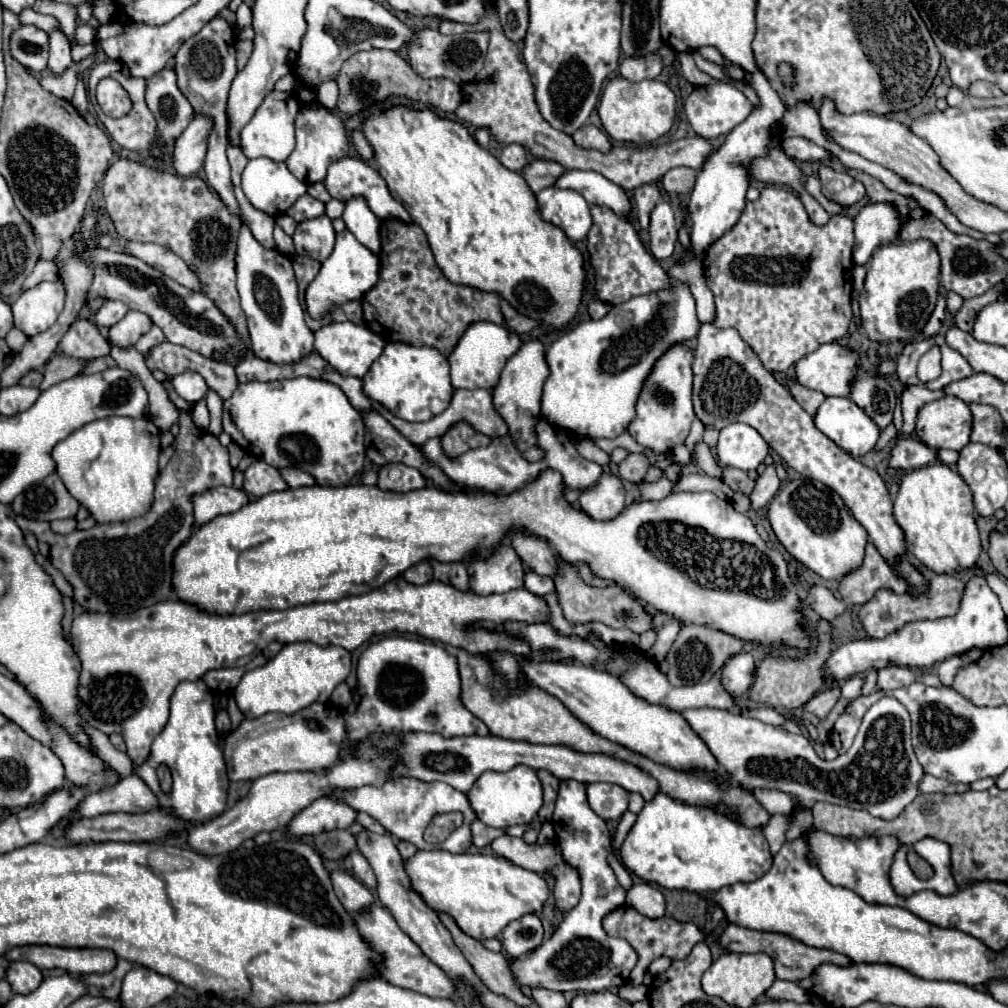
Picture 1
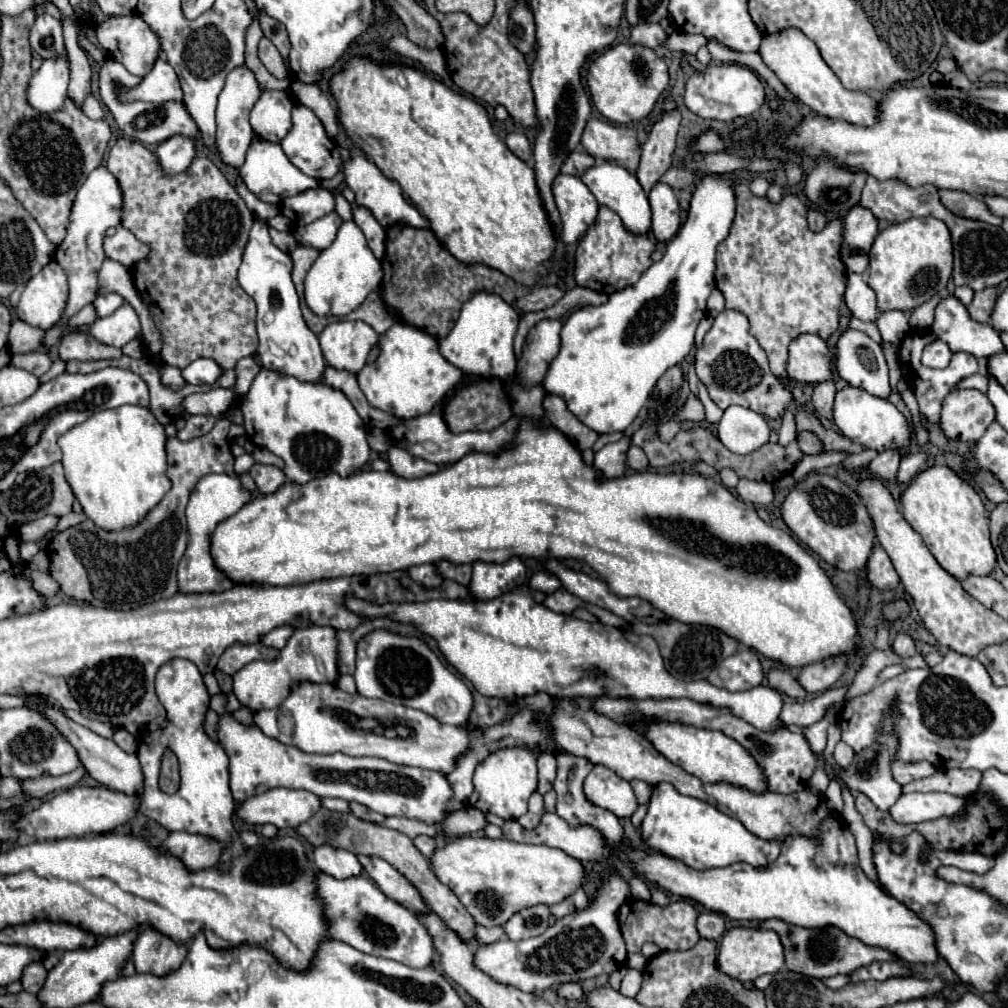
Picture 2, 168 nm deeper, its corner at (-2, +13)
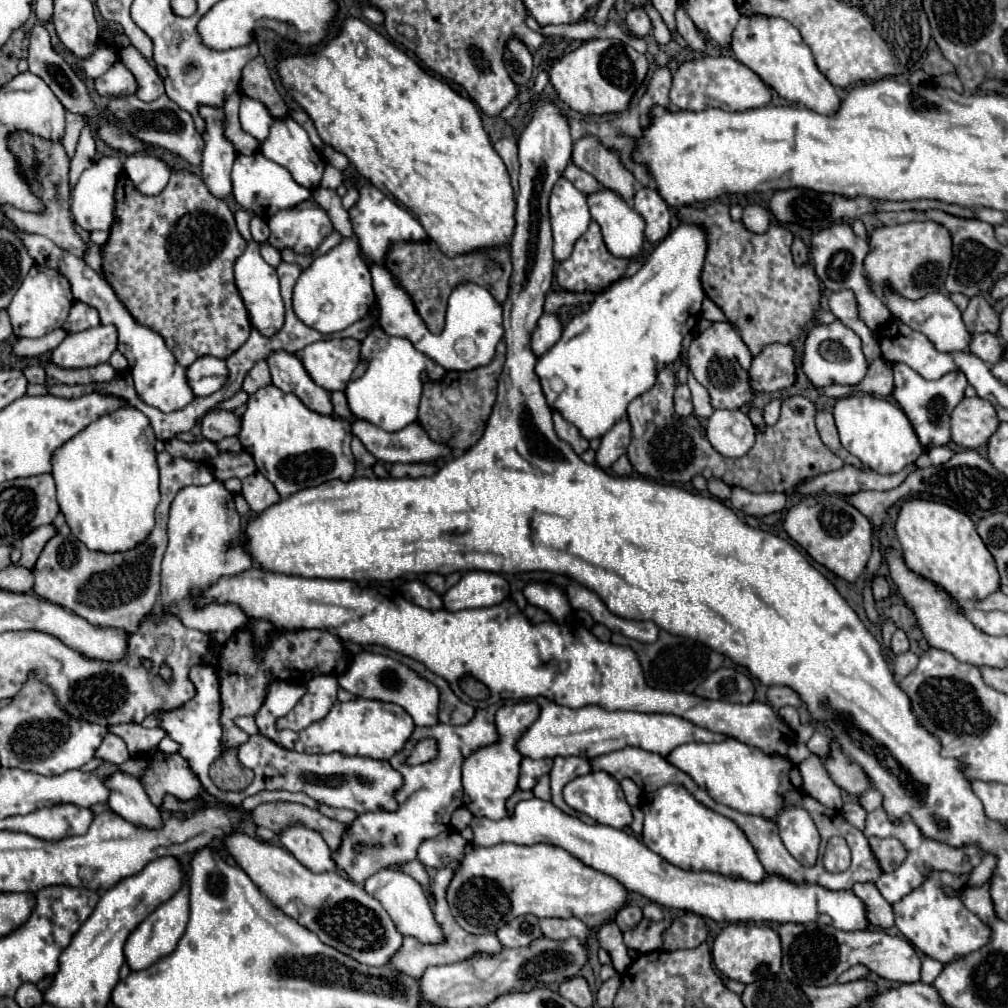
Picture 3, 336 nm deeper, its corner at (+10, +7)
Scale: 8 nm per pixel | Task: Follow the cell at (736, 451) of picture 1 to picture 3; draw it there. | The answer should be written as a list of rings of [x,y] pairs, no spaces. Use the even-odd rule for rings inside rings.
[[[716,409],[706,425],[712,447],[724,457],[746,455],[756,437],[756,427],[740,409]]]

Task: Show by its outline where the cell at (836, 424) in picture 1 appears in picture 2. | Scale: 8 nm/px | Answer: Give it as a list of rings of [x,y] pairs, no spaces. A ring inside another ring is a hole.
[[[846,385],[844,389],[836,391],[832,411],[834,411],[832,419],[834,419],[834,425],[838,427],[838,431],[862,447],[876,449],[876,451],[886,451],[886,449],[898,447],[902,453],[908,447],[908,439],[912,433],[908,431],[904,415],[888,399],[878,399],[862,389]]]

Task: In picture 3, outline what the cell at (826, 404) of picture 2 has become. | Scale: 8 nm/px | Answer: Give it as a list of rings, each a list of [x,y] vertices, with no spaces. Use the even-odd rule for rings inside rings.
[[[818,411],[816,427],[818,427],[818,433],[820,433],[824,445],[826,445],[832,453],[836,453],[838,457],[842,457],[844,463],[848,463],[848,465],[854,465],[854,467],[858,467],[858,469],[866,469],[866,467],[862,465],[862,461],[858,461],[858,457],[850,455],[850,453],[842,447],[842,443],[840,443],[840,439],[838,439],[838,429],[836,429],[836,423],[834,423],[832,413],[828,413],[828,411]]]

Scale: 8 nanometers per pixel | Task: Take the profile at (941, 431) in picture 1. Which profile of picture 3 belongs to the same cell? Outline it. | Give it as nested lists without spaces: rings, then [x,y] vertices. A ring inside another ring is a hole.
[[[966,397],[954,409],[952,417],[952,441],[962,449],[978,449],[988,443],[1000,425],[996,407],[982,397]]]

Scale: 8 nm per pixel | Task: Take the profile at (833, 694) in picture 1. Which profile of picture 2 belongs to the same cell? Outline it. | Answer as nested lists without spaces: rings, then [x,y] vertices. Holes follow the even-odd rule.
[[[832,705],[826,709],[824,717],[818,723],[814,723],[812,727],[806,727],[804,735],[806,735],[806,739],[810,743],[810,749],[814,753],[824,751],[824,747],[826,747],[826,729],[828,729],[830,723],[834,723],[834,707]]]

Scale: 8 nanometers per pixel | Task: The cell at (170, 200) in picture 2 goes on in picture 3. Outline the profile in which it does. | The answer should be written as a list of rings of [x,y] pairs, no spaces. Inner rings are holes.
[[[174,171],[166,189],[156,197],[142,195],[132,181],[122,175],[116,187],[114,223],[102,247],[102,273],[134,319],[162,333],[166,345],[170,345],[178,357],[178,363],[190,367],[204,355],[230,357],[250,335],[250,317],[234,283],[234,261],[244,249],[246,241],[236,229],[234,215],[226,201],[218,201],[198,175]]]

